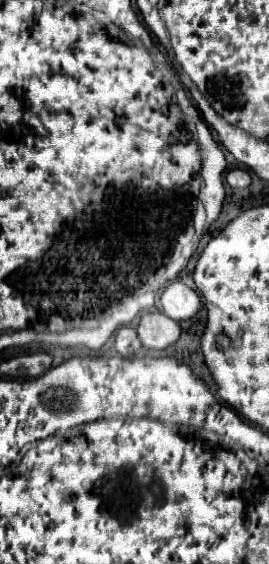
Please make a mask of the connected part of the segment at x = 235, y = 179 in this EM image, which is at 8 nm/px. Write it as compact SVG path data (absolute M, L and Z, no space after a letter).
M234 168L234 170L230 170L230 172L226 174L226 182L228 182L232 188L246 188L246 186L250 186L252 178L250 178L250 174L248 174L246 170Z

